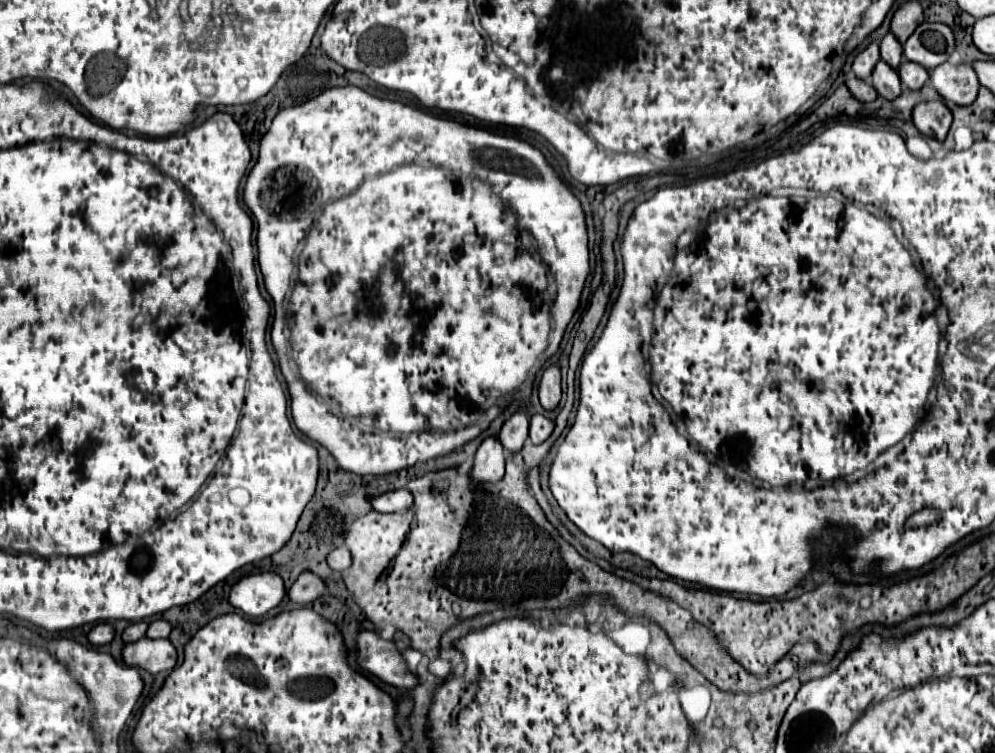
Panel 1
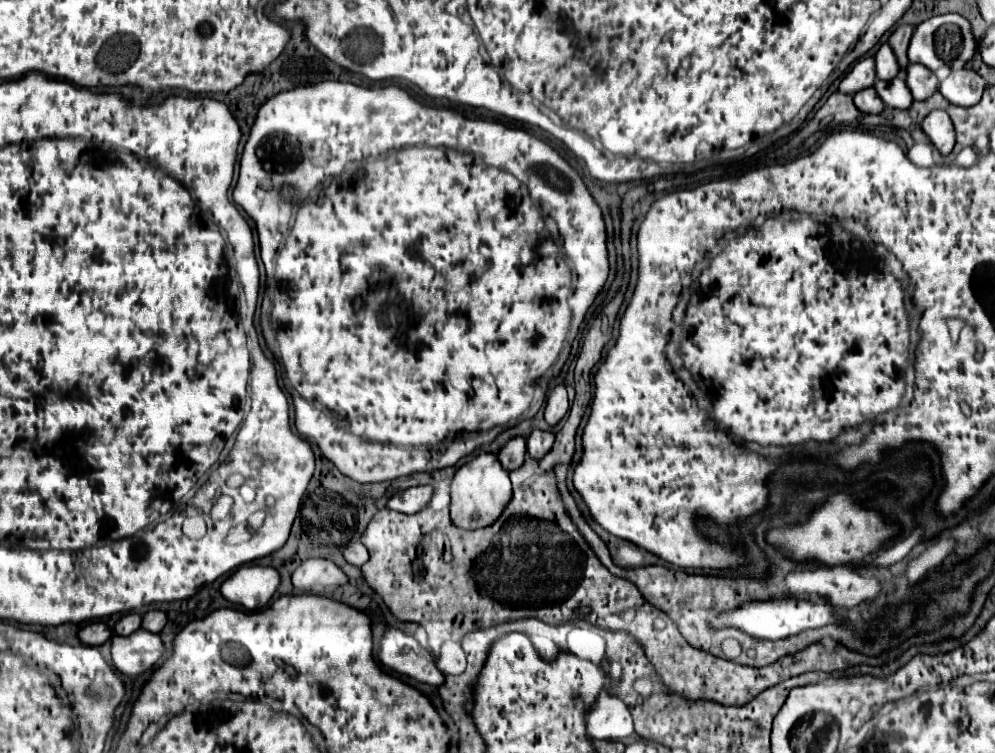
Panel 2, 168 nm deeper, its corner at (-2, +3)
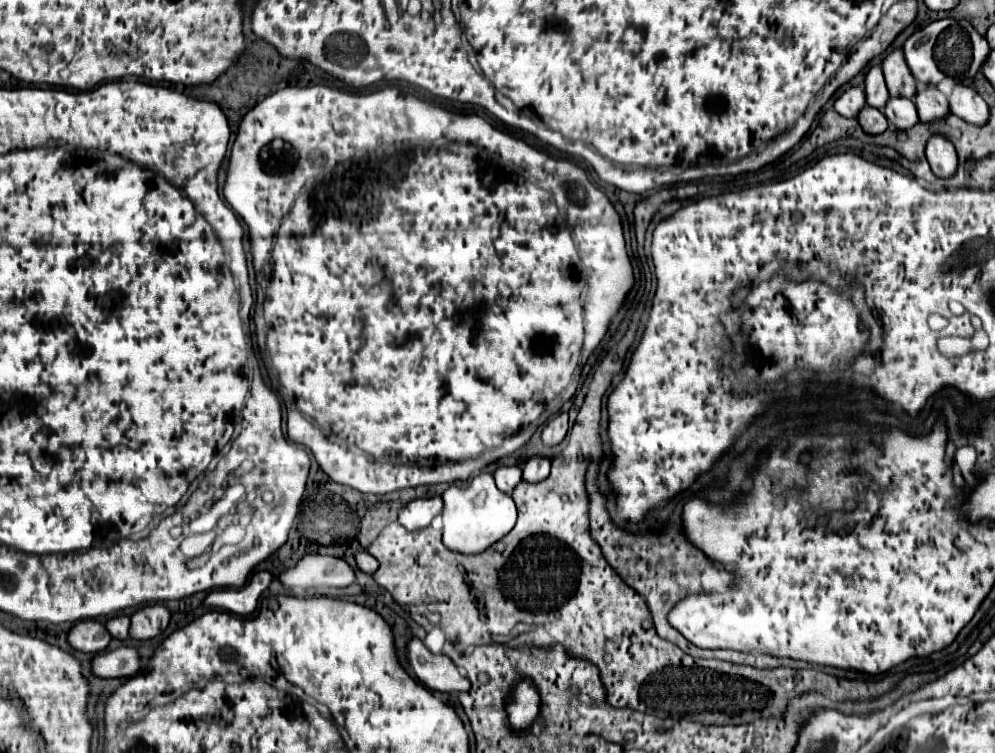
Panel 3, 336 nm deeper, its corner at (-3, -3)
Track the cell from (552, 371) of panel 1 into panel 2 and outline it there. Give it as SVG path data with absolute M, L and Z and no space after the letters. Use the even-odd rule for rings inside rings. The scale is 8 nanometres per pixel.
M556 386L550 390L548 394L548 402L546 402L546 410L544 410L544 418L550 426L556 426L568 412L568 394L564 386Z

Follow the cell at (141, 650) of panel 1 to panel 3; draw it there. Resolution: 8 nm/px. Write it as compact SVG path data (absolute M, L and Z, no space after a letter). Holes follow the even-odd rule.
M119 646L93 658L93 672L103 678L133 678L141 670L141 654L131 646Z

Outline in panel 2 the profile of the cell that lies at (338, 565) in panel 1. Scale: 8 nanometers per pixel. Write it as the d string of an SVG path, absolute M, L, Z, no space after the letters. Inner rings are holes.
M354 542L344 550L344 558L354 566L362 566L368 562L368 550L362 542Z

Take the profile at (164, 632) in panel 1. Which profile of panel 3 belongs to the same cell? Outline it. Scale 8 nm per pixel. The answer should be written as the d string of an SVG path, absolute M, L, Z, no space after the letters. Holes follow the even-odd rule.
M161 604L155 606L145 606L141 610L137 610L131 616L131 638L135 640L149 640L159 636L167 624L169 624L169 610Z

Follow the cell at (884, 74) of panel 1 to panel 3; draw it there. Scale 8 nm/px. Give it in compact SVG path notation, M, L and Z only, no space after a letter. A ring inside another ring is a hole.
M889 98L883 112L887 120L893 122L899 130L903 130L905 126L913 126L913 122L919 122L919 116L911 98Z

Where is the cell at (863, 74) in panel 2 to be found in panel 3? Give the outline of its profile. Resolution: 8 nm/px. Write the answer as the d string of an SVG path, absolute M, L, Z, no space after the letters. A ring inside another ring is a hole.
M851 86L835 100L835 110L847 118L857 116L863 106L865 106L865 88L863 86Z

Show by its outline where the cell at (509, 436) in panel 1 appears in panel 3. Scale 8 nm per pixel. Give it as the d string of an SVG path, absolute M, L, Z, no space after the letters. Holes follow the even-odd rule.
M497 468L495 470L495 482L497 482L497 488L501 492L511 492L513 486L517 486L521 482L521 468Z

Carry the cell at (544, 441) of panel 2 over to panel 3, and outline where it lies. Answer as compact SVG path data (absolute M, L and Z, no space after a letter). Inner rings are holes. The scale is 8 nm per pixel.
M533 454L523 466L523 480L527 482L541 482L549 476L549 456L547 454Z

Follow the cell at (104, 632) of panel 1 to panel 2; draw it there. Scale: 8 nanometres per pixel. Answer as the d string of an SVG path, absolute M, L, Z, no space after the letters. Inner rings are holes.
M90 622L78 630L78 640L82 646L96 648L108 642L110 638L112 638L112 630L108 628L106 622Z

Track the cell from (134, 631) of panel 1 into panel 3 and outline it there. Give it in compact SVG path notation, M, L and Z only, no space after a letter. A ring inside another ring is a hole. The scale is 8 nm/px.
M117 616L117 618L111 618L105 622L109 634L117 640L127 640L129 638L129 616Z

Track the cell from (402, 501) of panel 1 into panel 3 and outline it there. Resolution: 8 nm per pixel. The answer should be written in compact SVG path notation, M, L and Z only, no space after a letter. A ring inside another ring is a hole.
M441 496L433 498L415 498L407 502L399 512L399 524L403 524L407 530L421 530L431 524L431 520L441 514L443 500Z

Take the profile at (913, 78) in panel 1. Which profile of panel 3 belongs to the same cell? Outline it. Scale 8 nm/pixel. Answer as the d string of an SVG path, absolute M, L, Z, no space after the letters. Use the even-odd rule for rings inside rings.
M927 86L925 90L919 90L915 96L915 106L923 122L929 122L929 118L939 118L941 114L949 112L947 96L939 92L935 86Z

